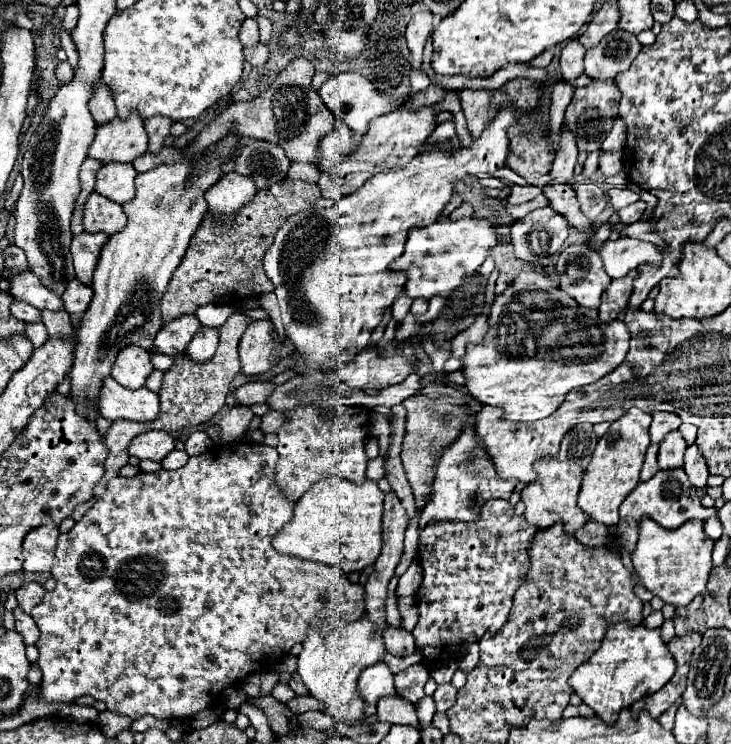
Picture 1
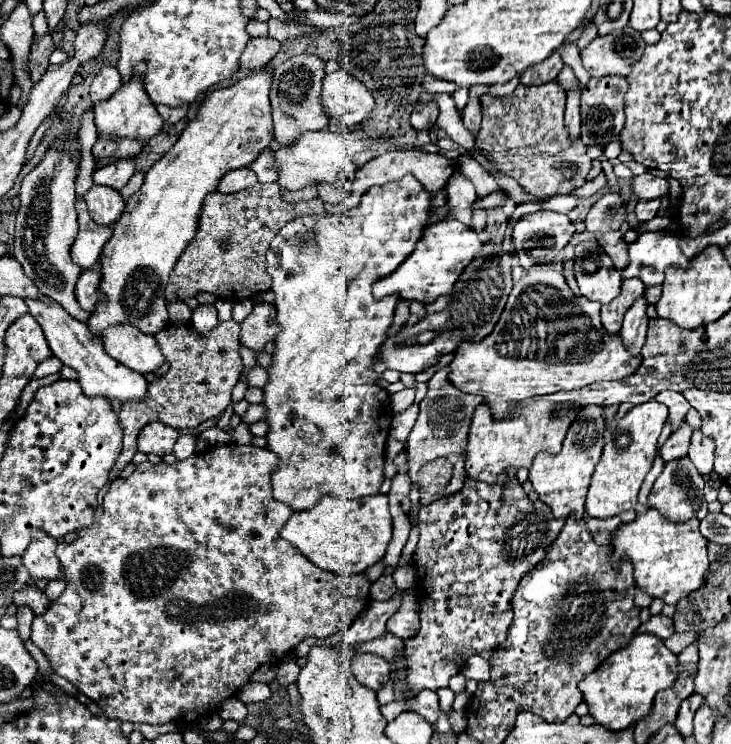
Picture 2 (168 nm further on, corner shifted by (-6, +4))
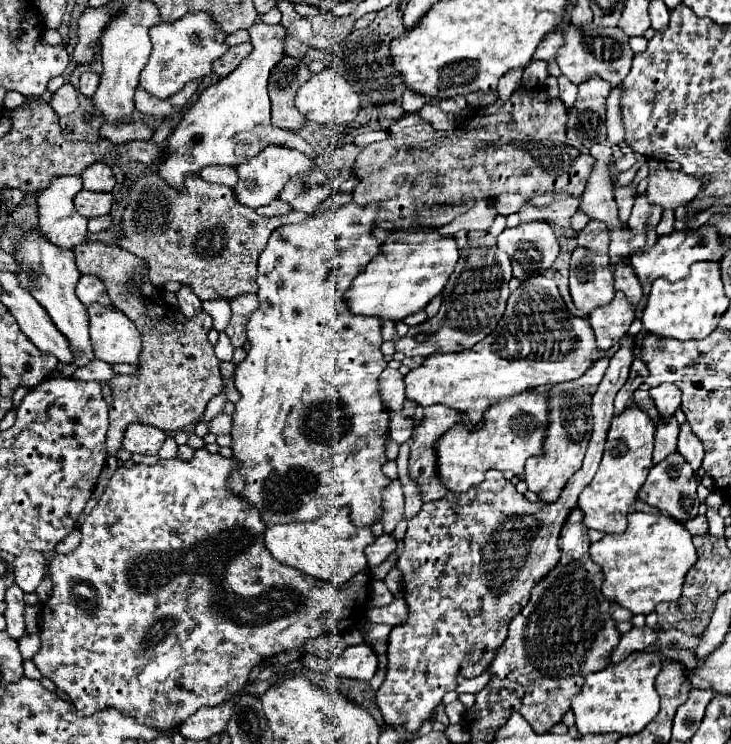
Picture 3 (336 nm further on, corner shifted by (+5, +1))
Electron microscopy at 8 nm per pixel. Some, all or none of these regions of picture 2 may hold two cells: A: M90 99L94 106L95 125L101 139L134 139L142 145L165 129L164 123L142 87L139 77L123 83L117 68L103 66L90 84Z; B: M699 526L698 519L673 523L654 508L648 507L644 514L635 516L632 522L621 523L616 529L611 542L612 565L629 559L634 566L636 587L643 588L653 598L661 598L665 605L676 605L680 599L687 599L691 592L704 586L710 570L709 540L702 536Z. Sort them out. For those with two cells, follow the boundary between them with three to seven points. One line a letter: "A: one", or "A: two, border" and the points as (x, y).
A: two, border (122, 82), (120, 89), (111, 98), (94, 105)
B: one

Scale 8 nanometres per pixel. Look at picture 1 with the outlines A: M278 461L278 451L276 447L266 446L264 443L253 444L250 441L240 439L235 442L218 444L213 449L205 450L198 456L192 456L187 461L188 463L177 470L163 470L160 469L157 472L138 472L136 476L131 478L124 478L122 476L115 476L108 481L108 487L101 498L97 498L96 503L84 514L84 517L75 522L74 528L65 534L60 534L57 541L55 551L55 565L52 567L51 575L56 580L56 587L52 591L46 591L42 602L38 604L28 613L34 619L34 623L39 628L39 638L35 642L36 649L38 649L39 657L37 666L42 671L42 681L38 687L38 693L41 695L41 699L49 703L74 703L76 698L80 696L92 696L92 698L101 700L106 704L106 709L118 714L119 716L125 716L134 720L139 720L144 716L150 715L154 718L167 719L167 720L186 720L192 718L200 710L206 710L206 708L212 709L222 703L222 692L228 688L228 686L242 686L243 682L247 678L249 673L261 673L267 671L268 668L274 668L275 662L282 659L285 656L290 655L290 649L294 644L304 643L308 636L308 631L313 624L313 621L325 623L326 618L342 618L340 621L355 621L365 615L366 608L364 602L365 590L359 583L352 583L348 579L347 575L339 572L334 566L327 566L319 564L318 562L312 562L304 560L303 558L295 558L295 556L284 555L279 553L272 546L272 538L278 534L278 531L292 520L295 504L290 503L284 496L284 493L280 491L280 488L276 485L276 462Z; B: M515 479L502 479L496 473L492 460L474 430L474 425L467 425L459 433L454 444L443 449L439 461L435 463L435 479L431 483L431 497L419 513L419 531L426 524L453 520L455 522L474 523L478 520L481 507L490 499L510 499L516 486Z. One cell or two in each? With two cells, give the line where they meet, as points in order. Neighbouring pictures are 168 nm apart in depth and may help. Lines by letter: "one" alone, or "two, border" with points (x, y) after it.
A: one
B: one

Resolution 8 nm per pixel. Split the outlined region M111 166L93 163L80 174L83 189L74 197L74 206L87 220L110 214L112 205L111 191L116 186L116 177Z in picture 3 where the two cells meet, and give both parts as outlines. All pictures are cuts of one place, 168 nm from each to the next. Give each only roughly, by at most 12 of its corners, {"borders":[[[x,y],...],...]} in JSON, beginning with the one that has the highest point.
{"borders":[[[93,163],[80,174],[86,191],[111,192],[111,166]],[[81,189],[74,197],[79,215],[89,220],[110,214],[111,192]]]}

